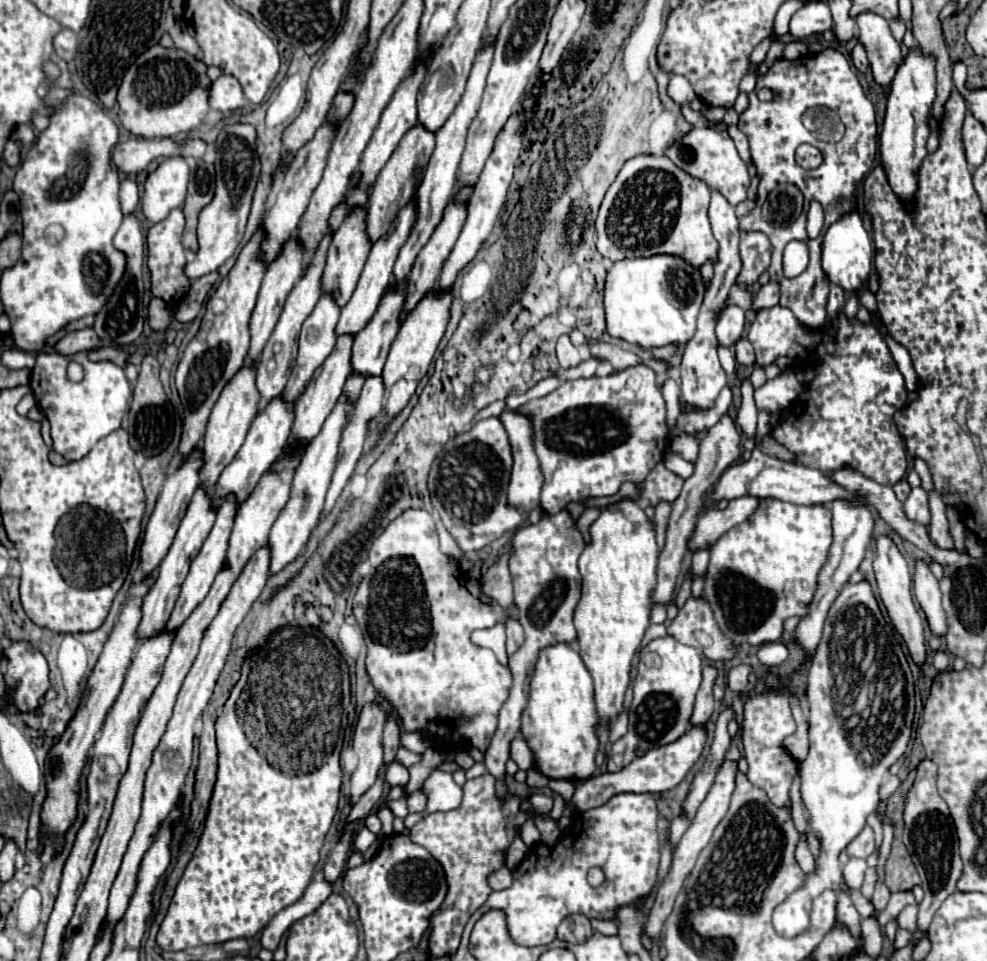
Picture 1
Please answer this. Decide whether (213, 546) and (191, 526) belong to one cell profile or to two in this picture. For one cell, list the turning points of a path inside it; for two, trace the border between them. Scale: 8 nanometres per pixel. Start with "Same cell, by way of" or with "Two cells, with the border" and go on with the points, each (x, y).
Two cells, with the border (181, 590), (182, 583), (186, 580), (192, 561), (200, 553), (204, 541), (208, 538), (214, 526), (217, 510)

